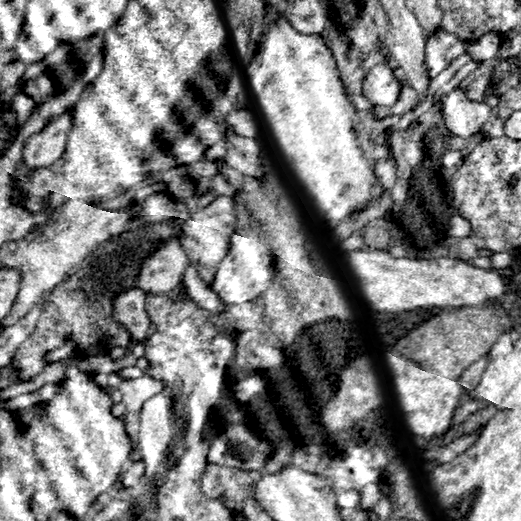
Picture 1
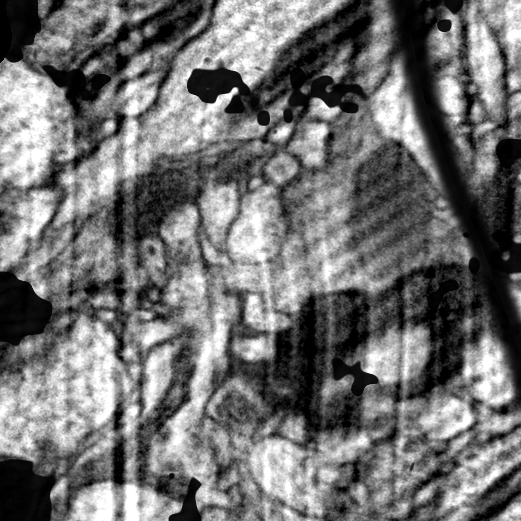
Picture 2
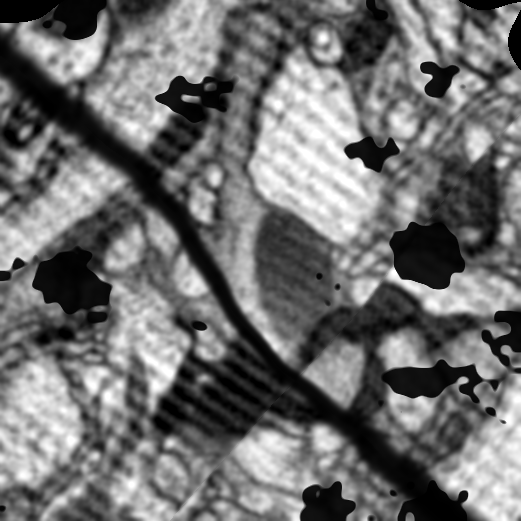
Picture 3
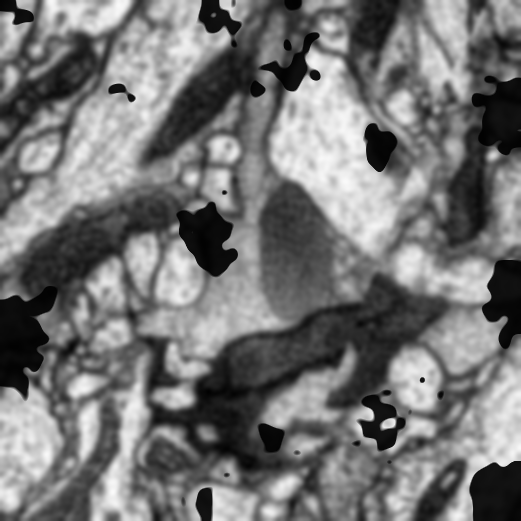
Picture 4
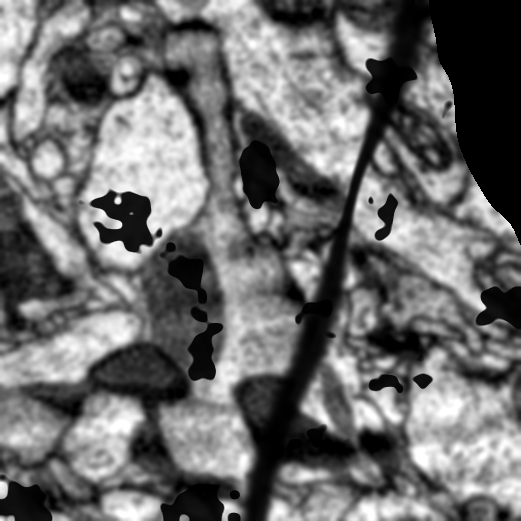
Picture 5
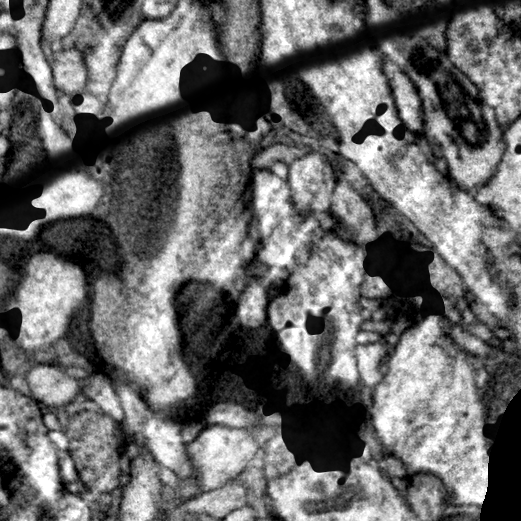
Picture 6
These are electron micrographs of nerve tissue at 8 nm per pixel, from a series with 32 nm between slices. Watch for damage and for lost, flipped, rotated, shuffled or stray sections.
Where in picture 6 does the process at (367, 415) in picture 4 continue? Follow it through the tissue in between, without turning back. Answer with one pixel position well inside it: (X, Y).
(49, 387)

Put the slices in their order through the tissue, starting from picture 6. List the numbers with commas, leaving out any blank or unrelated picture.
6, 5, 3, 1, 2, 4

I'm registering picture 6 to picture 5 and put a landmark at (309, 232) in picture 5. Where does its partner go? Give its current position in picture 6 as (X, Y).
(288, 148)

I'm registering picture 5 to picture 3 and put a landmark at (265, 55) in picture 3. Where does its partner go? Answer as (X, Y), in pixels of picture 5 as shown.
(183, 79)

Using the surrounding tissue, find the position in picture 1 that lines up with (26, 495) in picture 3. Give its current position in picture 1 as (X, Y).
(71, 513)

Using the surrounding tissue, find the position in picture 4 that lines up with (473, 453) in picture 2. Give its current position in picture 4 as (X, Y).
(406, 458)

